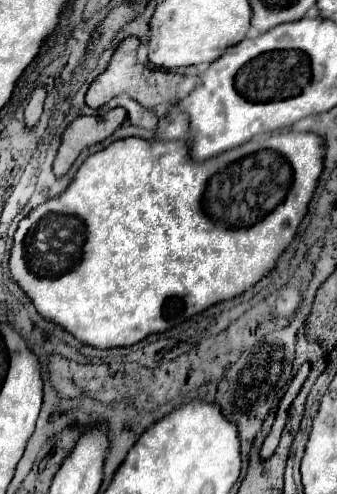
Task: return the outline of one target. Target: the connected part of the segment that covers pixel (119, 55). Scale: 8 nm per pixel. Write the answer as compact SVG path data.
M126 38L118 44L116 52L112 54L108 68L90 84L88 92L86 92L86 104L92 108L102 106L104 102L108 102L110 98L126 92L132 100L136 100L138 104L142 104L144 108L154 108L158 104L176 104L176 86L178 82L182 82L180 74L172 74L172 72L162 72L162 70L148 70L146 66L138 64L136 60L136 48L138 48L138 38Z

